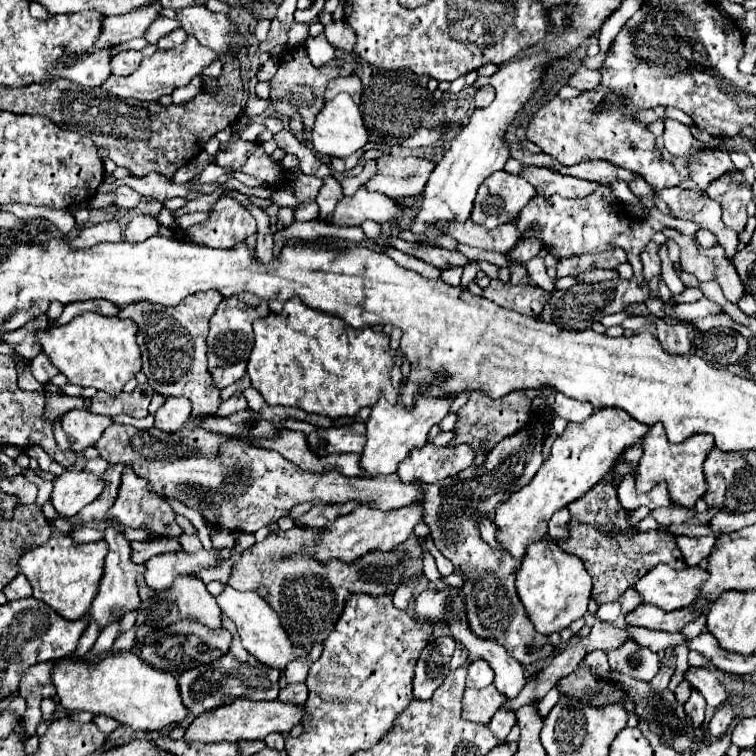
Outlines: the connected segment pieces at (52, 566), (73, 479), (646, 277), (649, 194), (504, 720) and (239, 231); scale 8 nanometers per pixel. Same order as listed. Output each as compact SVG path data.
M65 534L65 536L53 536L43 546L25 552L19 558L19 566L21 572L31 580L33 596L37 600L49 604L59 616L67 620L77 620L87 614L93 598L97 596L105 556L107 556L105 540L79 544L71 538L71 534Z
M67 470L53 482L51 504L63 518L75 516L83 506L93 502L103 490L107 482L91 474L87 470Z
M649 242L645 246L645 250L641 252L641 262L643 262L643 282L641 284L637 284L637 280L629 278L629 280L605 280L605 282L597 282L597 284L575 284L569 290L555 290L539 318L545 322L557 322L557 326L561 330L585 330L585 328L593 326L599 312L615 314L615 312L625 310L631 304L647 302L651 296L649 282L651 282L651 278L661 274L661 260L657 256L657 250L659 250L659 246L655 242Z
M641 177L630 182L628 186L633 194L635 194L637 197L645 197L650 200L652 200L654 197L654 194L650 187L651 184L645 184L645 180Z
M499 710L493 720L489 722L489 730L499 738L499 742L505 742L511 726L515 724L515 714L513 712L505 712L505 710Z
M221 196L205 222L187 228L187 238L211 248L235 248L255 232L253 214L235 198Z

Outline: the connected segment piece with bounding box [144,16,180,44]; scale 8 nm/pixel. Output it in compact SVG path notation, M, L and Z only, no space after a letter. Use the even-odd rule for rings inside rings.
M162 16L155 20L153 24L151 24L147 32L145 33L144 38L148 43L156 44L159 38L179 27L180 23L178 22L178 20Z

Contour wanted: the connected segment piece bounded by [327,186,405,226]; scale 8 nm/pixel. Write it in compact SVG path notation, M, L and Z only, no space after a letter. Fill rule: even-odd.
M361 186L353 196L345 196L335 206L333 218L327 222L339 224L339 226L361 226L363 220L375 220L379 224L393 224L397 214L405 208L395 204L391 198L387 198L381 192L369 192L365 186Z

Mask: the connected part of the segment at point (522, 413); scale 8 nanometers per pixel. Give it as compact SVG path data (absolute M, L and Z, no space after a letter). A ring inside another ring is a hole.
M531 388L525 392L509 392L507 396L501 396L497 400L489 400L489 396L481 396L481 392L471 394L469 402L457 412L459 414L459 422L455 426L455 440L451 444L469 444L473 450L491 450L499 440L503 440L505 436L515 434L517 430L521 430L529 418L531 418L531 408L529 402L539 396L539 390Z

